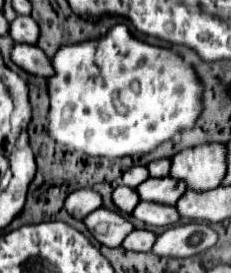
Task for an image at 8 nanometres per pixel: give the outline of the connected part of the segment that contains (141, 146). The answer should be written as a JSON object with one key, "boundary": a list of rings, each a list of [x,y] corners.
{"boundary":[[[113,25],[105,35],[89,41],[61,45],[51,57],[55,75],[47,77],[49,113],[47,135],[75,151],[91,157],[133,157],[157,149],[161,143],[175,139],[183,131],[191,131],[203,113],[203,83],[173,47],[155,47],[137,39],[127,25]]]}

